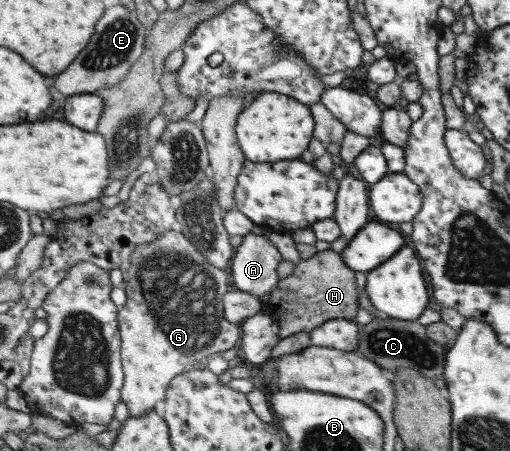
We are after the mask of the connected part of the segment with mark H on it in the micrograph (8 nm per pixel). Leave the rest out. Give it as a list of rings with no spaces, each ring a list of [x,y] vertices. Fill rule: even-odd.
[[[332,248],[315,253],[311,258],[302,260],[296,265],[293,274],[280,279],[280,283],[272,290],[267,306],[273,310],[280,324],[282,339],[298,332],[311,332],[331,319],[351,319],[357,316],[358,289],[355,287],[356,272],[346,265],[344,256]]]

